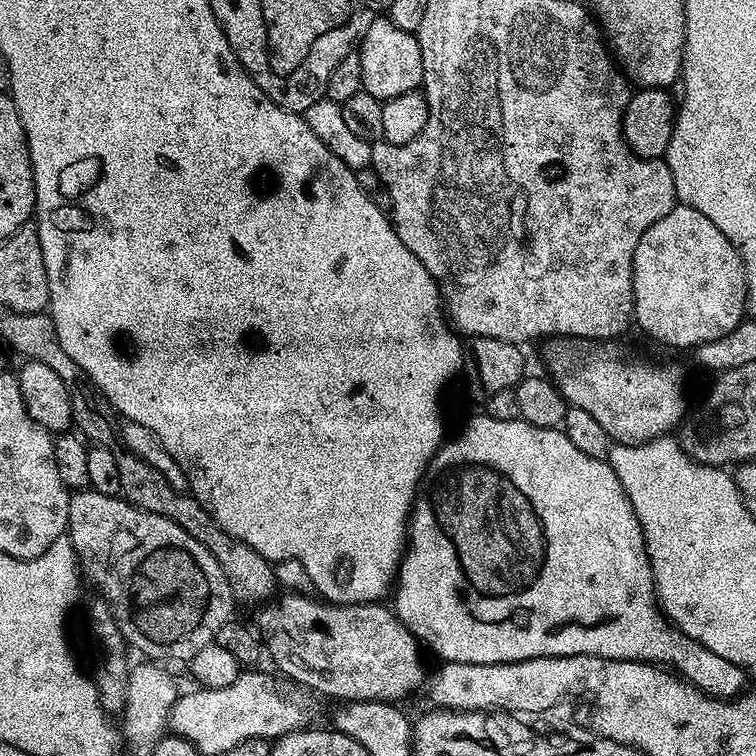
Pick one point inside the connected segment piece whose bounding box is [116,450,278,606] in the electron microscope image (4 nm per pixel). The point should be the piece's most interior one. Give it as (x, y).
(252, 577)

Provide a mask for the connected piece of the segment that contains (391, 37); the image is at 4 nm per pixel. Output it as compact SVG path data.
M381 18L367 25L358 44L362 58L362 89L374 98L385 101L398 94L415 92L426 80L426 52L420 46L419 35L398 30L394 22Z

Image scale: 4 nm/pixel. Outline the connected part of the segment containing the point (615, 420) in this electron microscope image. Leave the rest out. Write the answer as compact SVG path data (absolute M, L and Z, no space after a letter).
M560 338L553 344L547 371L556 387L571 407L587 410L615 443L645 444L667 437L671 428L679 429L689 408L688 396L680 392L680 376L674 369L623 360L608 349L611 347L596 342Z

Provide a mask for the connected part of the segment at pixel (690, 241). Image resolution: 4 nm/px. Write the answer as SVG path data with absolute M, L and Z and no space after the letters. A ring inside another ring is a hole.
M677 203L666 218L658 218L658 222L654 222L646 234L642 234L634 250L632 285L636 307L635 327L653 336L658 343L669 344L672 348L695 350L699 344L714 342L714 338L730 334L730 330L734 330L734 326L738 326L746 316L748 279L738 250L730 238L726 238L726 234L722 234L722 230L718 230L710 218L706 218L706 214L698 214L698 210L682 203Z

